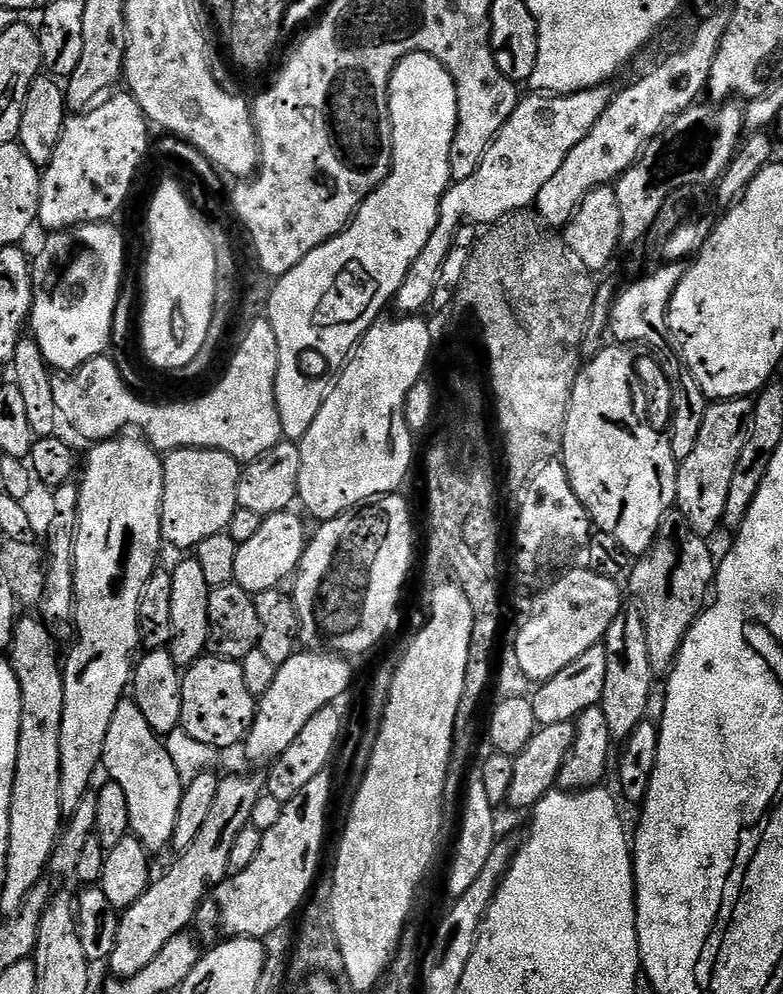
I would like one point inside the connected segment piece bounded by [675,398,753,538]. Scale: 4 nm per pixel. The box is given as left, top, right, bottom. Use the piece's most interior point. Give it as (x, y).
(702, 481)

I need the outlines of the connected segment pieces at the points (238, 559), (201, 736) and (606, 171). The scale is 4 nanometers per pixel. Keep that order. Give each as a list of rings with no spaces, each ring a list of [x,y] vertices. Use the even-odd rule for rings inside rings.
[[[289,510],[263,517],[254,538],[237,547],[234,558],[235,583],[241,584],[247,592],[255,594],[281,587],[285,583],[283,580],[287,576],[289,579],[300,567],[306,532],[304,536],[304,524],[294,513]]]
[[[205,654],[183,673],[180,727],[195,741],[217,750],[232,748],[236,743],[237,747],[252,729],[257,711],[258,700],[246,686],[242,663],[219,654]]]
[[[713,11],[692,32],[692,41],[681,52],[672,52],[653,72],[645,74],[641,80],[633,82],[629,88],[617,91],[606,106],[602,118],[566,154],[566,162],[542,186],[534,205],[541,220],[553,230],[563,229],[564,225],[572,221],[576,207],[586,198],[590,190],[603,184],[611,185],[619,180],[621,174],[630,170],[641,152],[653,140],[665,124],[673,119],[674,114],[687,112],[697,103],[700,92],[707,89],[710,70],[714,66],[714,58],[720,49],[722,38],[728,29],[728,16],[725,13]],[[693,103],[693,104],[692,104]]]

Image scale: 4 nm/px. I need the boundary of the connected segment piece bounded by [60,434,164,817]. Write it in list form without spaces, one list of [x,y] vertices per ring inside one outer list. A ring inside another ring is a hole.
[[[121,434],[110,440],[101,440],[93,443],[88,452],[88,461],[83,461],[82,475],[78,480],[80,501],[78,502],[78,526],[76,527],[76,541],[74,542],[74,586],[76,587],[76,618],[74,621],[74,640],[76,645],[72,653],[67,653],[63,661],[64,669],[64,705],[62,706],[62,766],[60,767],[60,811],[65,817],[72,816],[74,810],[89,795],[88,787],[92,784],[92,775],[96,768],[101,767],[106,746],[106,730],[110,730],[110,721],[114,718],[114,710],[118,710],[118,702],[129,691],[132,673],[134,671],[134,657],[136,647],[141,647],[140,627],[138,626],[138,598],[142,598],[142,586],[157,571],[156,559],[162,549],[160,534],[160,511],[162,510],[162,490],[164,489],[164,462],[161,453],[157,452],[147,440],[137,438],[132,434]]]

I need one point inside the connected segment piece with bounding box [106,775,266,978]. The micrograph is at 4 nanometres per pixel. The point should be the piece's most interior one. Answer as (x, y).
(168, 906)

